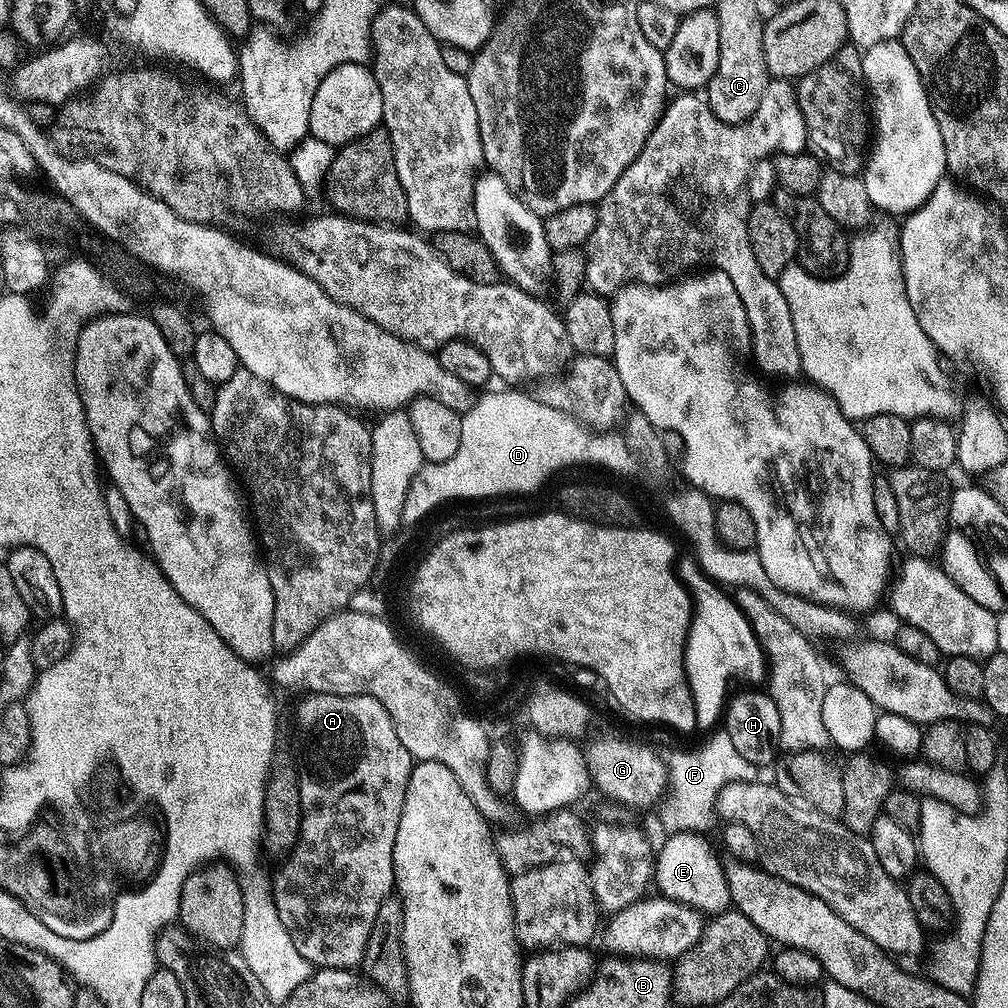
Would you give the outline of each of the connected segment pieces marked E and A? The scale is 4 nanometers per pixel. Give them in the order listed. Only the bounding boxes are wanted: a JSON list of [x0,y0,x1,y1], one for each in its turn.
[[654,832,731,916],[271,692,412,970]]

